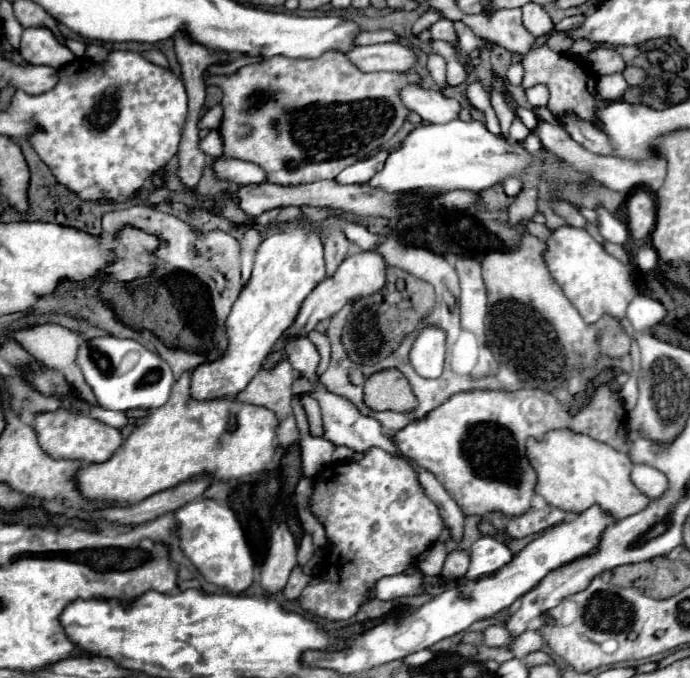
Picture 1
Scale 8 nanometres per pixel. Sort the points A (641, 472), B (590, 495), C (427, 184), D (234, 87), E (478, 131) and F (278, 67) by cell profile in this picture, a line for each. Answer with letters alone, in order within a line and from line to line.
A
B
C E
D F

